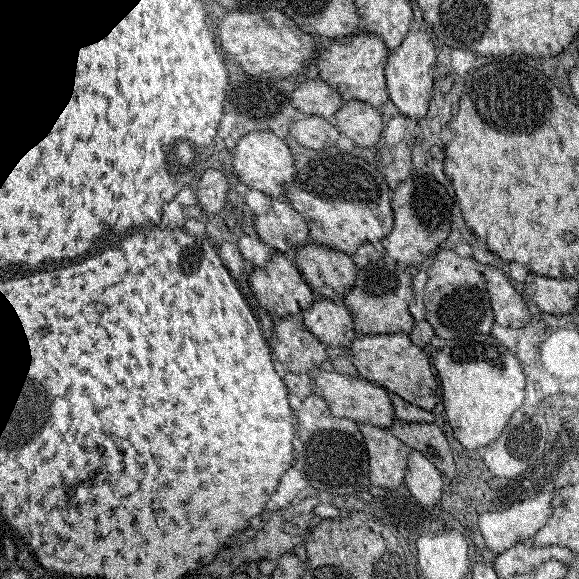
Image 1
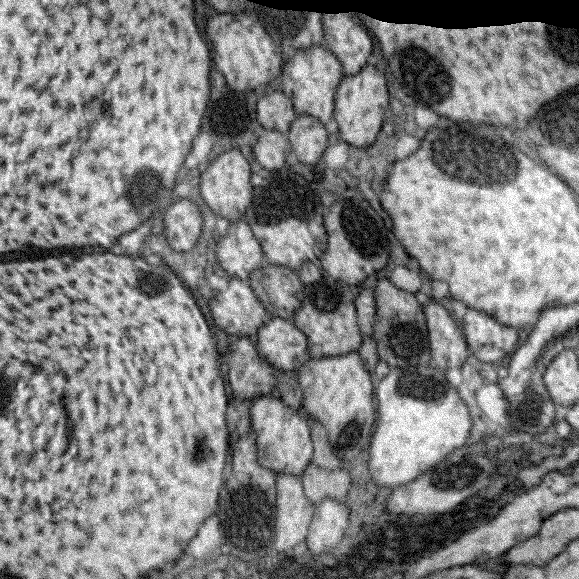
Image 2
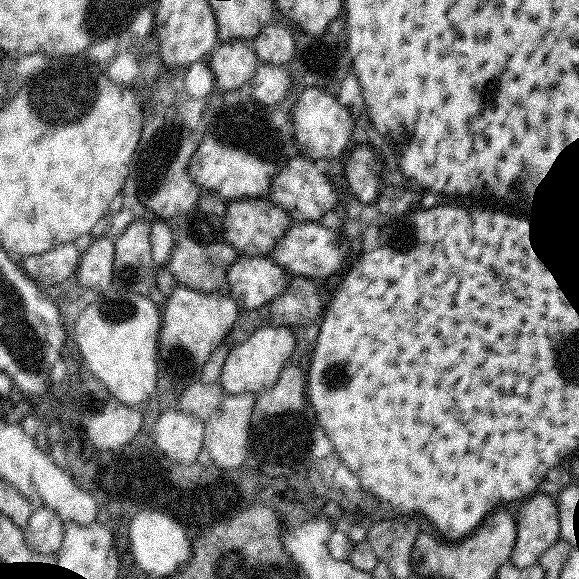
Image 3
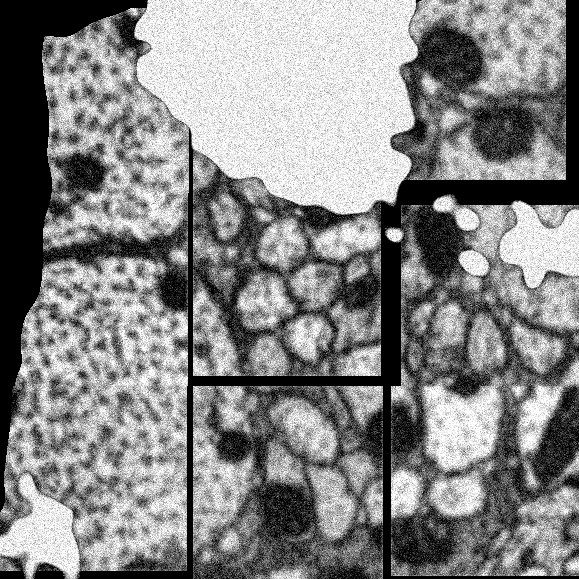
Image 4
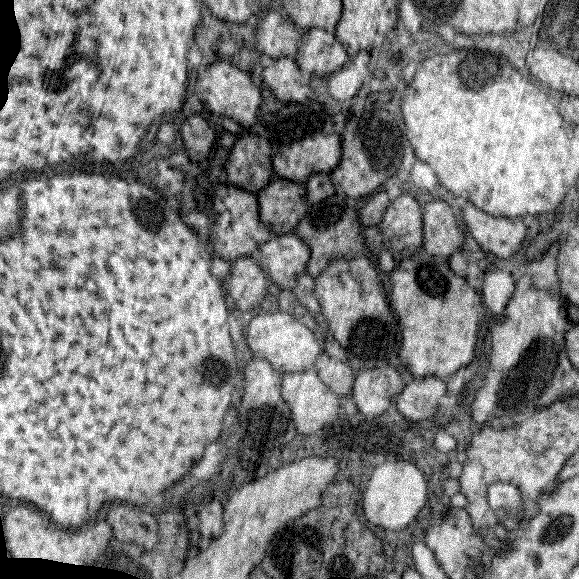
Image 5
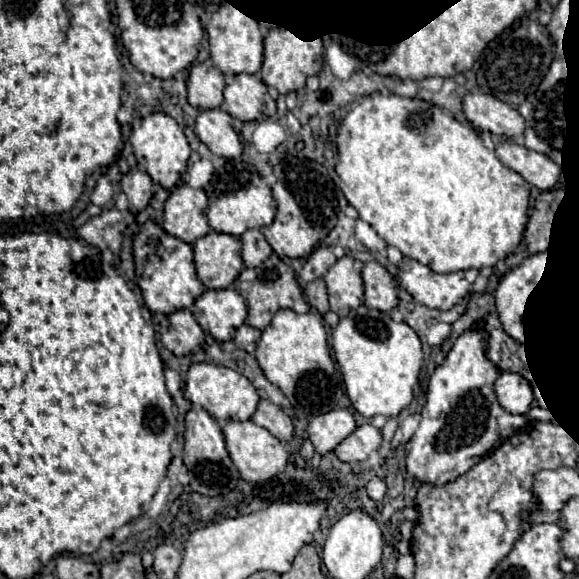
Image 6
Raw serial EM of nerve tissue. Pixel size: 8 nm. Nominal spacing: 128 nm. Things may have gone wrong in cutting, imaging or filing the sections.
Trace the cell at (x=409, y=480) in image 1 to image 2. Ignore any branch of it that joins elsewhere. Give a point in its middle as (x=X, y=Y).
(x=329, y=523)

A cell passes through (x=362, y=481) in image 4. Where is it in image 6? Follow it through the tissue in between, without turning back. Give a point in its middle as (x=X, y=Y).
(x=275, y=419)

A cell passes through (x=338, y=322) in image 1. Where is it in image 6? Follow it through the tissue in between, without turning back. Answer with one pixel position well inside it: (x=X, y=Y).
(x=221, y=312)

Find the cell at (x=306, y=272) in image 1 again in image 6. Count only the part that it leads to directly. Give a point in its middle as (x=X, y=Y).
(x=218, y=257)

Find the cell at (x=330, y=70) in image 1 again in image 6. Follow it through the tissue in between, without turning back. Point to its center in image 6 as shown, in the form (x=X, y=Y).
(x=236, y=43)

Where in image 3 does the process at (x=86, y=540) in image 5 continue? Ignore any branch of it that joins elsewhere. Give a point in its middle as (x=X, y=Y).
(x=473, y=562)

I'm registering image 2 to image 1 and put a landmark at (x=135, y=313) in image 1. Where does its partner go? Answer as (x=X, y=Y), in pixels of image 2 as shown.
(x=93, y=317)

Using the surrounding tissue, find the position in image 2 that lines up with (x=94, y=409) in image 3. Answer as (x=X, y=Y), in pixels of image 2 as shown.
(x=449, y=476)

